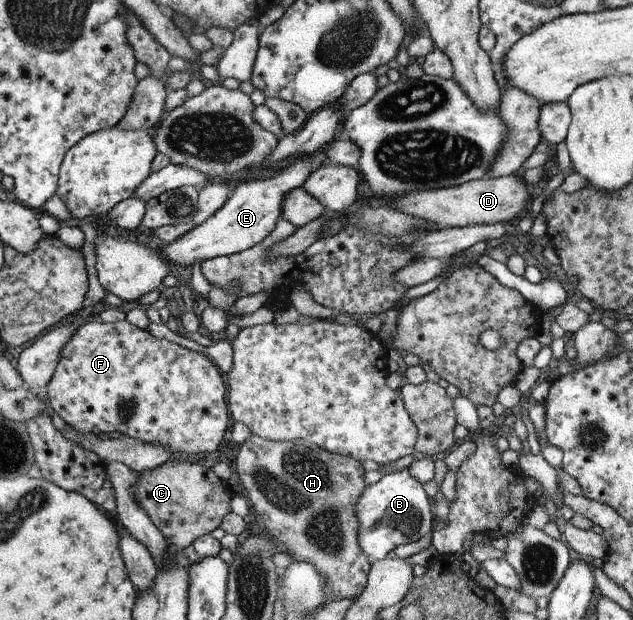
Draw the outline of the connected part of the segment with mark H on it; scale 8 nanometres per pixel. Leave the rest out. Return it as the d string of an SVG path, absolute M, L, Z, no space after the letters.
M250 435L237 448L235 472L243 495L254 514L263 524L264 532L279 545L281 551L289 552L293 560L309 561L324 578L328 601L348 598L353 600L364 588L370 560L357 544L357 519L354 506L364 489L361 463L340 454L319 448L303 441L272 441Z

